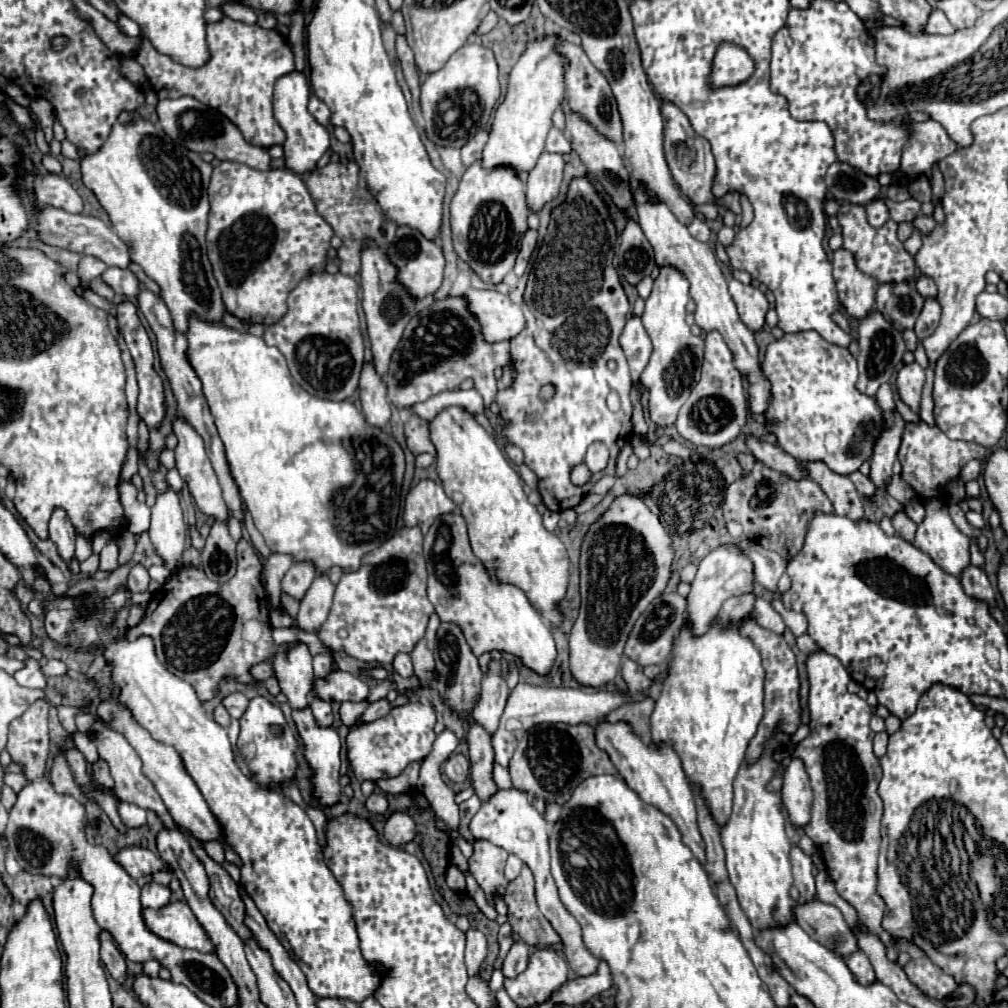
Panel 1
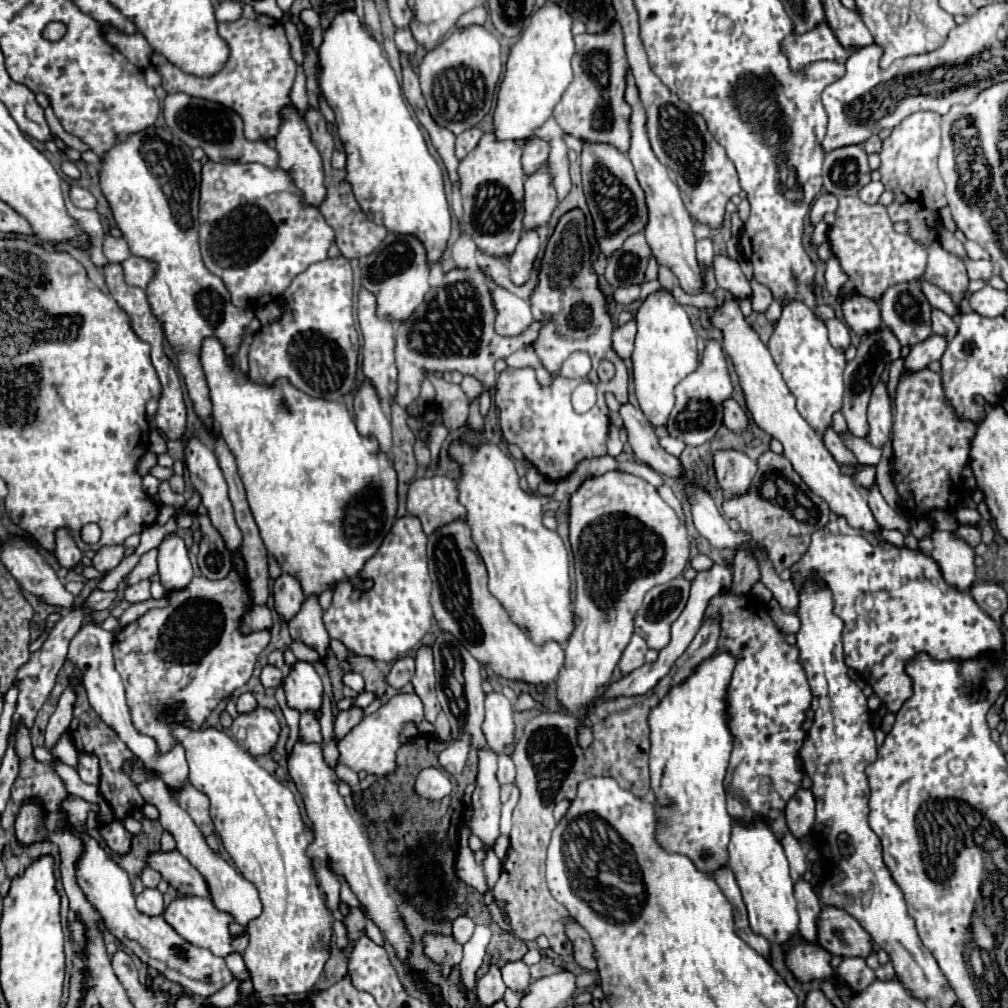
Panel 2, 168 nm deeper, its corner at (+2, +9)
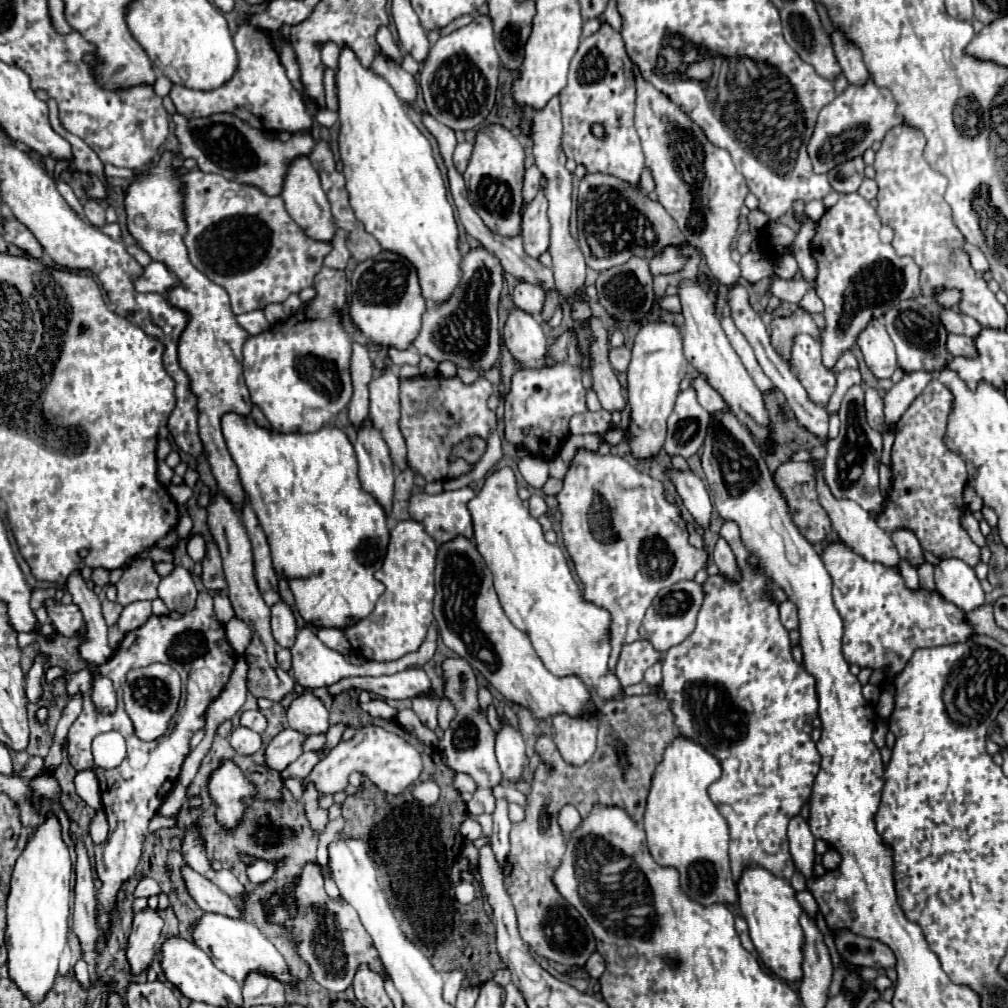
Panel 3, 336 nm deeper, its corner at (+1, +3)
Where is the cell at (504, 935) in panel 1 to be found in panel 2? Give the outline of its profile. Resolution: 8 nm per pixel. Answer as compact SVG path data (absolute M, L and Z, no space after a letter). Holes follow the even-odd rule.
M493 953L487 975L483 975L477 981L477 987L475 987L477 997L479 997L479 1003L485 1005L485 1007L489 1007L495 1001L499 1001L503 997L503 993L505 993L505 983L501 979L501 971L497 967L497 961L499 961L499 953Z

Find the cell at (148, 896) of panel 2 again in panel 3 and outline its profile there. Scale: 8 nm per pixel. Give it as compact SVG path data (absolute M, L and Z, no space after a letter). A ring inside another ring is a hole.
M146 909L134 915L134 927L126 947L126 959L130 963L132 975L140 975L154 961L160 929L162 919L156 909Z

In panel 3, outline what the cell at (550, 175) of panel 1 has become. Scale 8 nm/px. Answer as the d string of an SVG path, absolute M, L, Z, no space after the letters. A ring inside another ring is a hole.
M541 176L540 191L536 199L526 207L522 217L522 243L526 253L532 259L538 259L542 253L548 251L548 237L550 237L550 223L548 223L548 201L543 192L547 185L547 179Z

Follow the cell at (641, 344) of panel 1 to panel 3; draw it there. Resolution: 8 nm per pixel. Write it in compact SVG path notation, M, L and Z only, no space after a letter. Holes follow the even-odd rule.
M616 347L610 349L610 363L614 371L626 371L630 363L630 349L628 347Z

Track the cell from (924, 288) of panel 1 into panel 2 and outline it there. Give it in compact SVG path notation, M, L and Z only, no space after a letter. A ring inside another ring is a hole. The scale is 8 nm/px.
M921 281L921 291L925 293L925 297L927 297L927 301L931 303L931 307L941 309L943 313L947 313L947 315L951 315L951 317L957 315L957 309L955 309L951 297L949 297L945 291L941 291L939 287L935 287L935 285L929 283L929 281Z

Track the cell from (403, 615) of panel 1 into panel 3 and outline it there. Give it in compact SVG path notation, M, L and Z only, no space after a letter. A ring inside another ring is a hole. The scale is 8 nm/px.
M400 521L390 531L388 553L376 579L386 585L386 593L378 599L376 609L356 625L348 627L344 633L352 645L352 651L368 661L394 661L406 653L418 651L424 643L430 623L434 621L434 561L436 543L426 535L422 523Z

